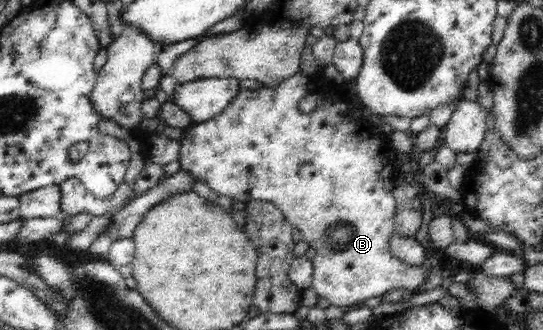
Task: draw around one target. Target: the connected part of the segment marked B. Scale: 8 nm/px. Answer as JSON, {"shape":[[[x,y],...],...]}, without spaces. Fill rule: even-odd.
{"shape":[[[298,72],[290,76],[279,86],[275,88],[261,87],[260,89],[244,89],[237,93],[233,98],[231,104],[219,114],[213,116],[211,120],[204,120],[203,123],[193,123],[189,128],[183,131],[182,138],[179,140],[181,145],[181,152],[179,152],[180,171],[187,172],[189,175],[199,179],[207,184],[211,190],[214,190],[219,196],[228,196],[231,199],[239,200],[239,202],[249,202],[249,200],[263,200],[265,202],[272,202],[283,214],[286,216],[287,222],[296,228],[303,237],[303,241],[309,247],[315,249],[313,263],[313,276],[310,287],[315,290],[321,298],[327,298],[331,305],[347,306],[352,304],[362,303],[368,298],[374,296],[381,296],[385,292],[395,289],[405,289],[414,292],[415,288],[419,288],[430,270],[430,263],[427,264],[407,264],[401,262],[391,255],[389,244],[390,237],[394,234],[395,212],[397,210],[397,203],[394,197],[394,190],[397,184],[395,177],[395,163],[397,159],[394,157],[393,149],[390,147],[389,136],[381,133],[374,125],[367,124],[364,128],[357,128],[353,126],[357,120],[355,118],[327,118],[327,102],[321,102],[319,108],[315,108],[311,114],[302,114],[299,110],[299,101],[305,99],[309,92],[311,92],[311,83],[314,81],[313,77],[302,72]]]}

